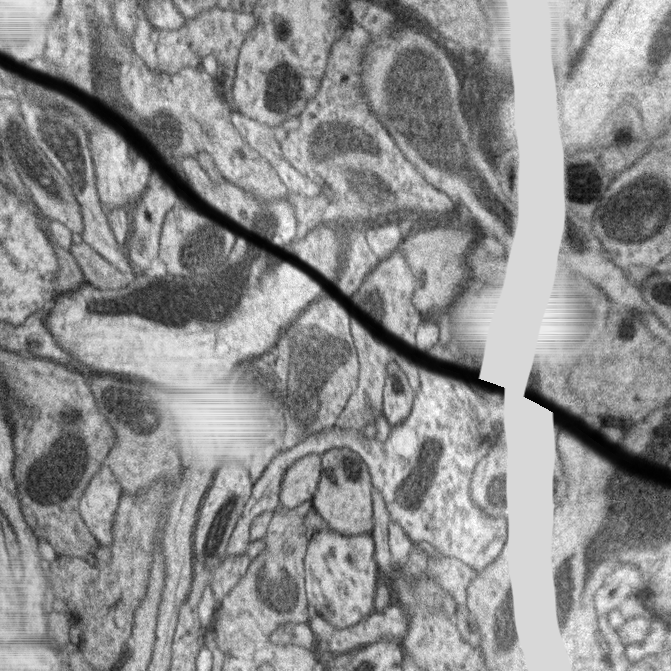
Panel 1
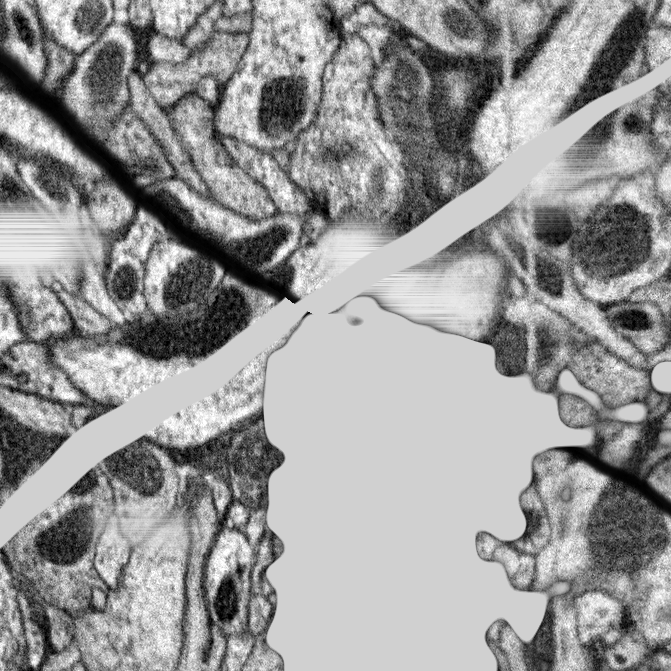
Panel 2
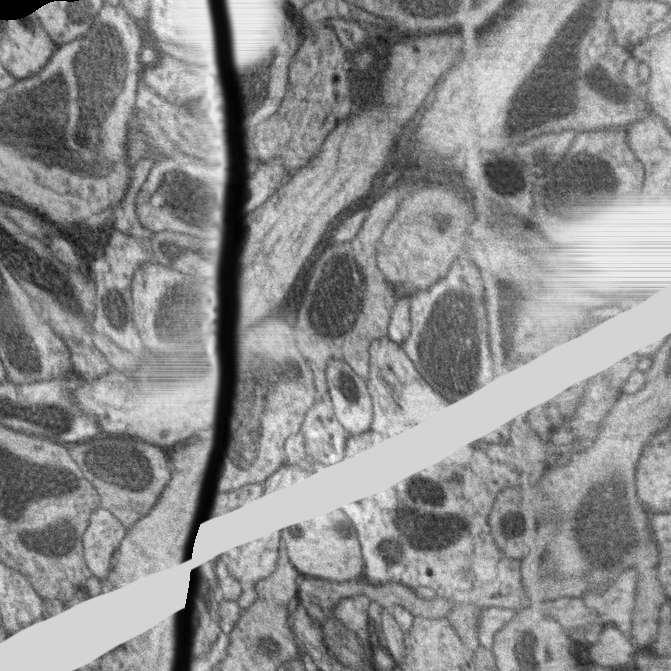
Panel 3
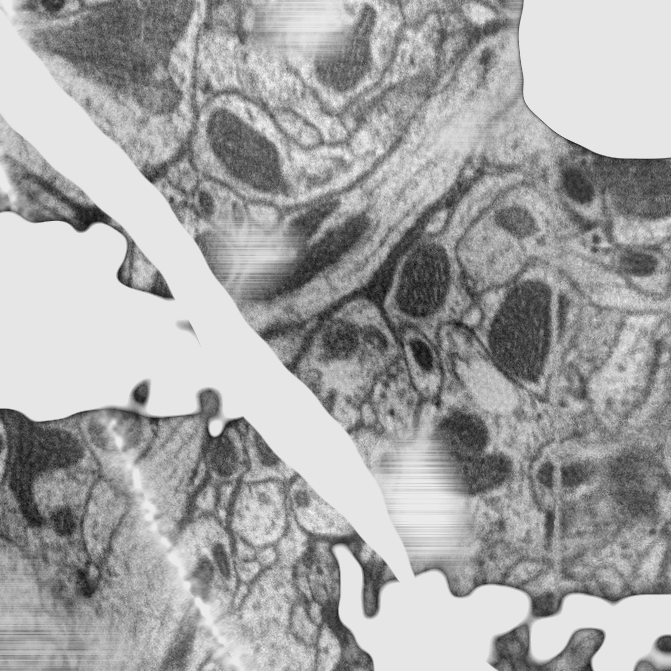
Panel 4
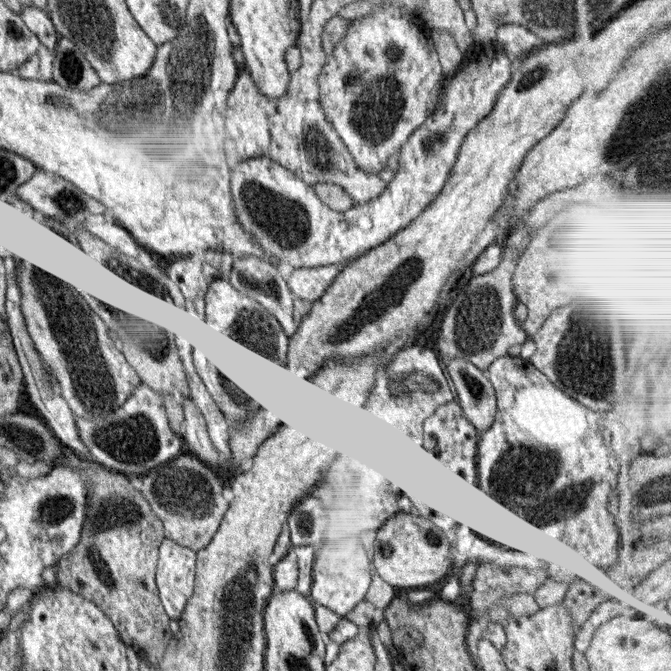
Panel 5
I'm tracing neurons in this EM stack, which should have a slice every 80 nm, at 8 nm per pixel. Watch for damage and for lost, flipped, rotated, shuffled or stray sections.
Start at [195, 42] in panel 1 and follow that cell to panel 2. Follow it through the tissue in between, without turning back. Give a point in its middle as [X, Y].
[221, 55]

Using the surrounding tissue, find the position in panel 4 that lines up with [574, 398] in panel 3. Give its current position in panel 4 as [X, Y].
[606, 362]

